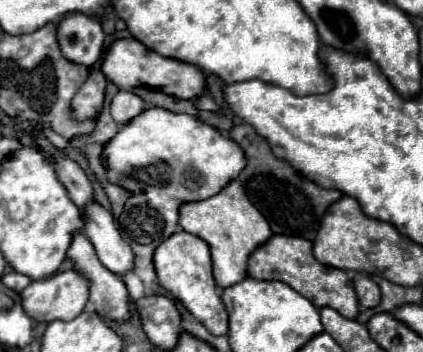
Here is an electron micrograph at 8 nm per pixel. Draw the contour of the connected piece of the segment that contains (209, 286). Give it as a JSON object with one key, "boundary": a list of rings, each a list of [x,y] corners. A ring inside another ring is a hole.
{"boundary":[[[177,232],[157,246],[153,264],[159,284],[171,294],[171,298],[179,300],[211,334],[227,334],[227,312],[221,302],[221,292],[211,274],[211,252],[207,242],[189,232]]]}

